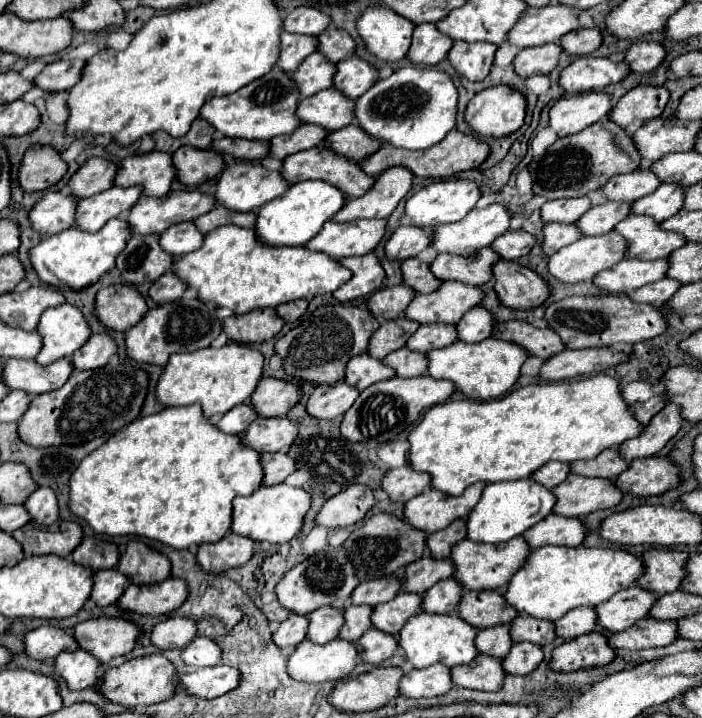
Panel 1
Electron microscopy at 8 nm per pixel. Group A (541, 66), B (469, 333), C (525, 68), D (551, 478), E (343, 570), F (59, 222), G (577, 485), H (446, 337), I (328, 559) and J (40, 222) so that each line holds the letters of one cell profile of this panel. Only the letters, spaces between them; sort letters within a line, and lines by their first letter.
A C
B
D
E I
F J
G
H

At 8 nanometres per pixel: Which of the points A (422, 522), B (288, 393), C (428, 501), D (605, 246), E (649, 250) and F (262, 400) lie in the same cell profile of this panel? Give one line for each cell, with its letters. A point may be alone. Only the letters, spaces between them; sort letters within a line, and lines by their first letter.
A C
B F
D
E

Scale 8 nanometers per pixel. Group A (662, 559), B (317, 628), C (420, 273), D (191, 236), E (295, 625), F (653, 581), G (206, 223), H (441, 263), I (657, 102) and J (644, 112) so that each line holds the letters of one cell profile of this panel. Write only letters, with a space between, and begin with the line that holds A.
A F
B
C
D
E
G
H
I J

